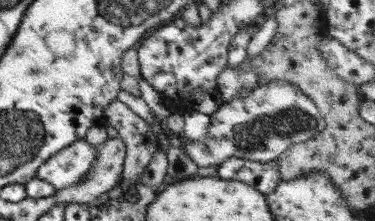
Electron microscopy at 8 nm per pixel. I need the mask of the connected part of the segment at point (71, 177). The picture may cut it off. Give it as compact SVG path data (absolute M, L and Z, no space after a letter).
M85 139L76 140L38 166L35 177L51 184L55 191L81 183L95 160L96 149Z

